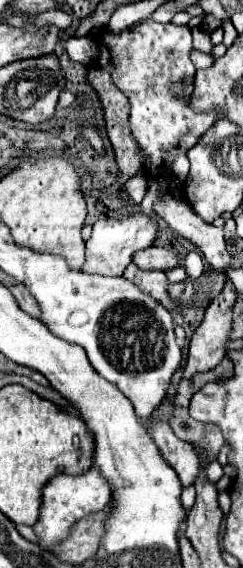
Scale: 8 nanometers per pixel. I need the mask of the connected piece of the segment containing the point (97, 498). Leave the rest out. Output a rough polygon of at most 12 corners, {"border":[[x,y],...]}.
{"border":[[95,465],[43,485],[39,545],[49,551],[103,509],[111,483]]}

